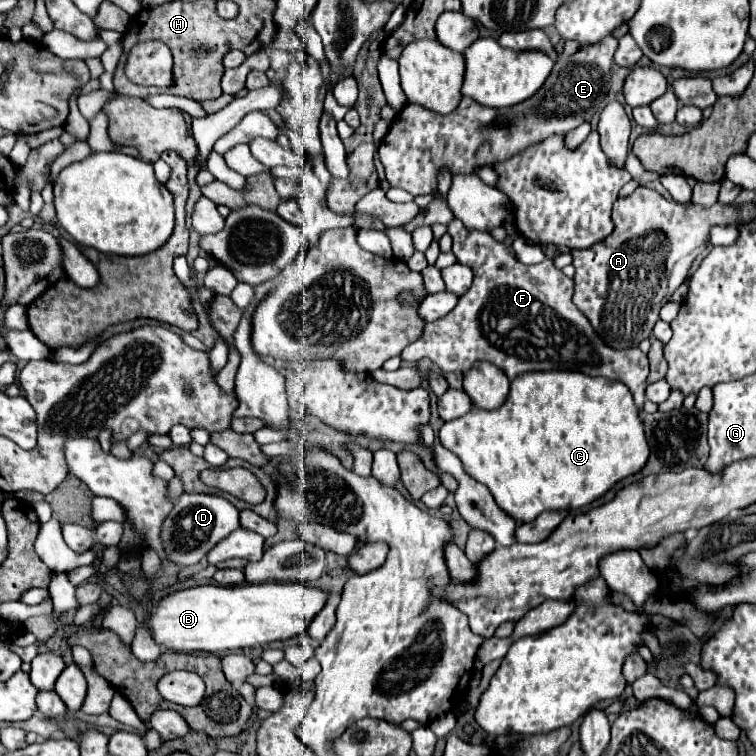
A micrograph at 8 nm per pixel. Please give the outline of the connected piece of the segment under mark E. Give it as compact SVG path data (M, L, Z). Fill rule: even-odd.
M605 37L599 41L599 45L587 45L573 53L571 57L559 57L553 71L549 73L543 87L525 103L507 107L507 109L489 109L479 105L471 97L463 97L459 109L455 113L449 113L447 117L439 117L437 113L427 113L427 109L419 109L419 105L407 105L397 113L397 117L391 123L389 133L379 145L379 161L385 167L385 177L391 187L401 187L413 197L423 193L433 193L437 189L437 175L443 169L449 169L451 175L473 175L479 167L495 167L499 161L507 161L515 157L517 153L525 151L531 145L537 145L539 141L545 141L553 135L567 135L571 129L579 127L585 121L591 121L591 117L601 111L607 103L607 95L611 89L611 67L613 67L613 53L617 49L615 37Z

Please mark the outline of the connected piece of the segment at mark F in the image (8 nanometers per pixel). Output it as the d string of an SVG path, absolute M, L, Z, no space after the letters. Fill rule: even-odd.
M457 219L451 221L449 233L453 237L453 253L459 259L459 263L465 263L473 269L473 285L471 289L459 297L459 303L447 317L441 317L439 321L427 323L425 333L421 339L417 339L413 345L403 349L401 359L415 363L419 359L431 359L433 363L441 365L443 371L469 371L477 361L487 361L497 365L511 381L529 371L581 371L585 375L601 375L613 381L621 381L629 387L633 393L635 405L641 409L645 401L645 387L647 387L647 355L643 355L639 349L625 349L615 351L607 349L603 341L593 333L591 323L579 309L575 309L571 297L573 297L573 281L565 277L559 269L555 269L553 259L545 259L539 265L523 265L515 261L503 245L499 245L489 233L471 233L459 223Z

